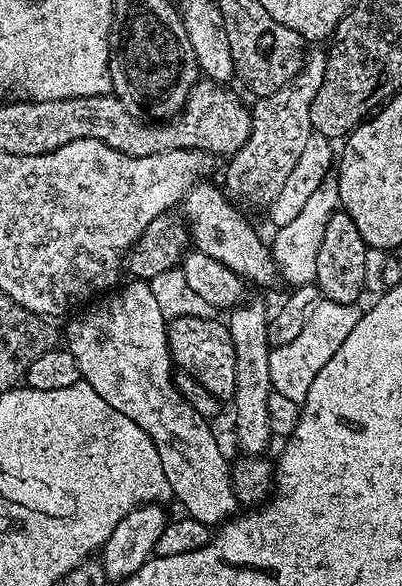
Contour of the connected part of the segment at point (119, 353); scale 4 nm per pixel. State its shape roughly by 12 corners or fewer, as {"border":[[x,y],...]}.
{"border":[[135,279],[66,330],[83,380],[152,439],[200,522],[240,508],[213,425],[174,384]]}

